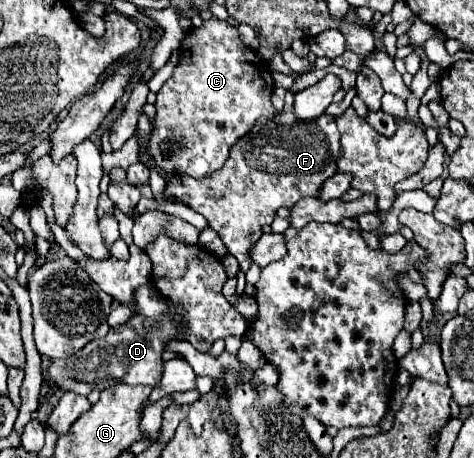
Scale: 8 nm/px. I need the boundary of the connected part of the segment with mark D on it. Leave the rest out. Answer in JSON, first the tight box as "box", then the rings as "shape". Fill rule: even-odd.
{"box":[46,315,176,395],"shape":[[[132,315],[124,325],[112,327],[104,339],[90,341],[76,355],[52,359],[46,371],[46,379],[62,391],[72,391],[78,395],[88,395],[92,389],[102,391],[116,383],[152,387],[162,375],[160,353],[164,351],[164,343],[174,339],[174,333],[176,329],[168,319],[164,319],[160,325],[158,321],[150,321],[148,317]]]}

